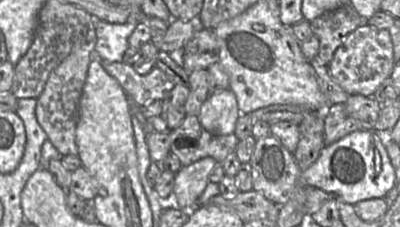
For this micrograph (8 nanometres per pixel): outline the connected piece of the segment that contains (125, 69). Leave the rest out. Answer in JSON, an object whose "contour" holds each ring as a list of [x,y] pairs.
{"contour":[[[102,61],[102,66],[117,80],[127,97],[141,107],[155,100],[162,101],[175,86],[157,66],[146,75],[138,74],[131,65],[123,62]]]}

